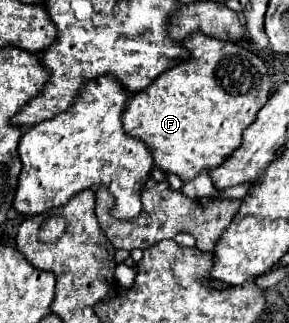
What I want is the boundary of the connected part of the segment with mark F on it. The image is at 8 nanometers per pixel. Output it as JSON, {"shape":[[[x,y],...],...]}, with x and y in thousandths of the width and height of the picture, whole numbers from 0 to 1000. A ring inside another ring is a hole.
{"shape":[[[682,99],[647,111],[647,124],[633,124],[626,136],[654,155],[654,180],[543,235],[516,272],[439,303],[426,341],[426,396],[439,421],[481,427],[509,446],[550,526],[612,539],[633,563],[654,563],[689,533],[772,508],[772,495],[834,452],[841,402],[882,378],[889,347],[931,310],[938,241],[924,229],[917,192],[827,136],[716,118]]]}

